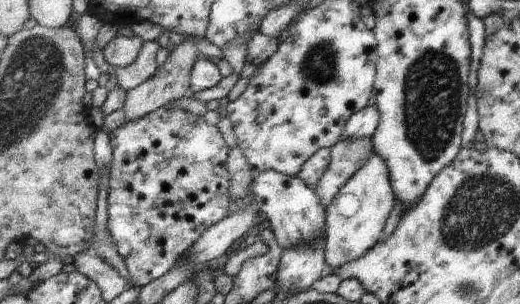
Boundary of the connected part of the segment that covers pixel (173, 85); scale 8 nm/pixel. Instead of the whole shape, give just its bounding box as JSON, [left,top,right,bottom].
[124,35,200,122]

